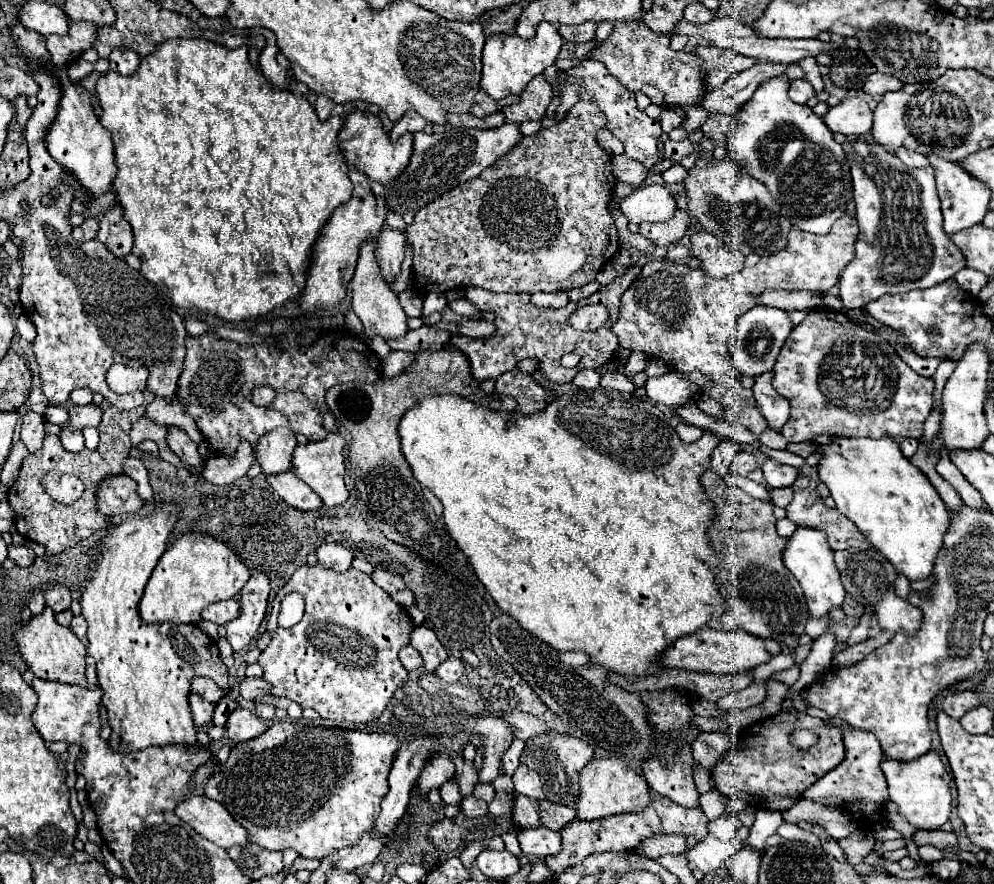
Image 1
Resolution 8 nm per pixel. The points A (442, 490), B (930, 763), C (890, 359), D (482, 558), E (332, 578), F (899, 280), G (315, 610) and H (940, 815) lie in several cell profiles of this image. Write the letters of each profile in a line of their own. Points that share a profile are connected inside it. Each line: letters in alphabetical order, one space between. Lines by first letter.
A D
B H
C
E G
F

